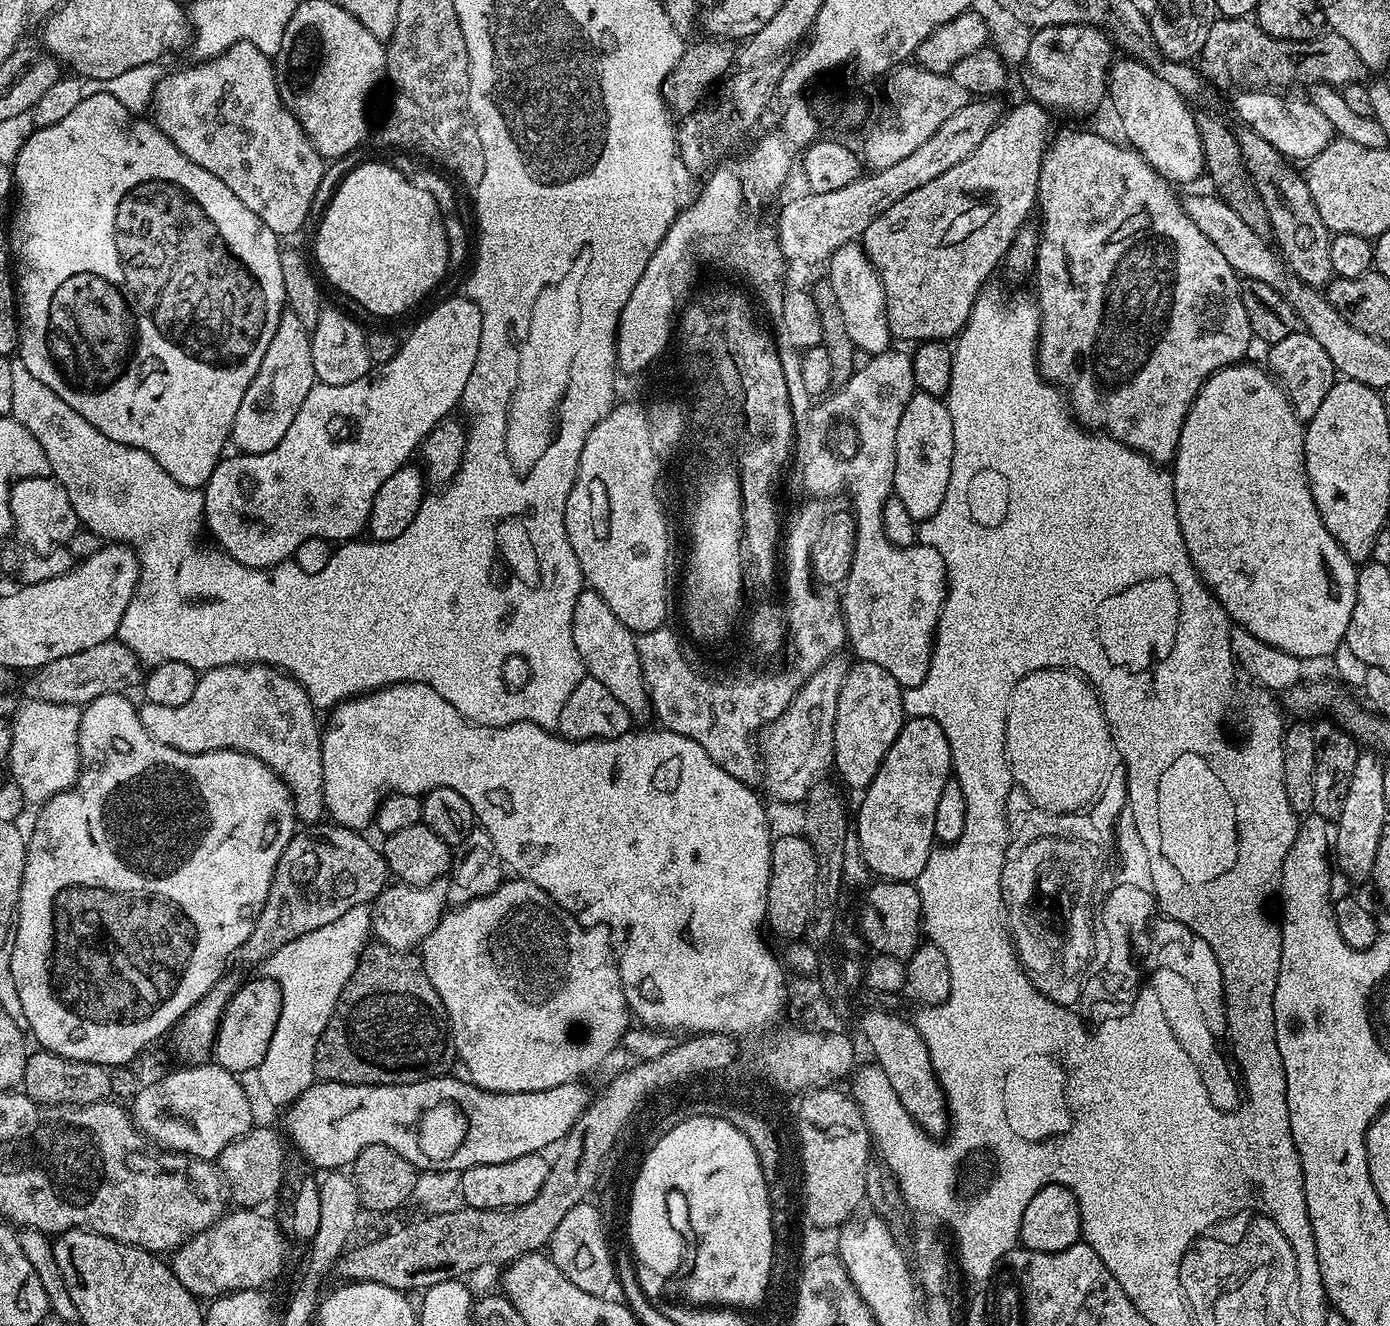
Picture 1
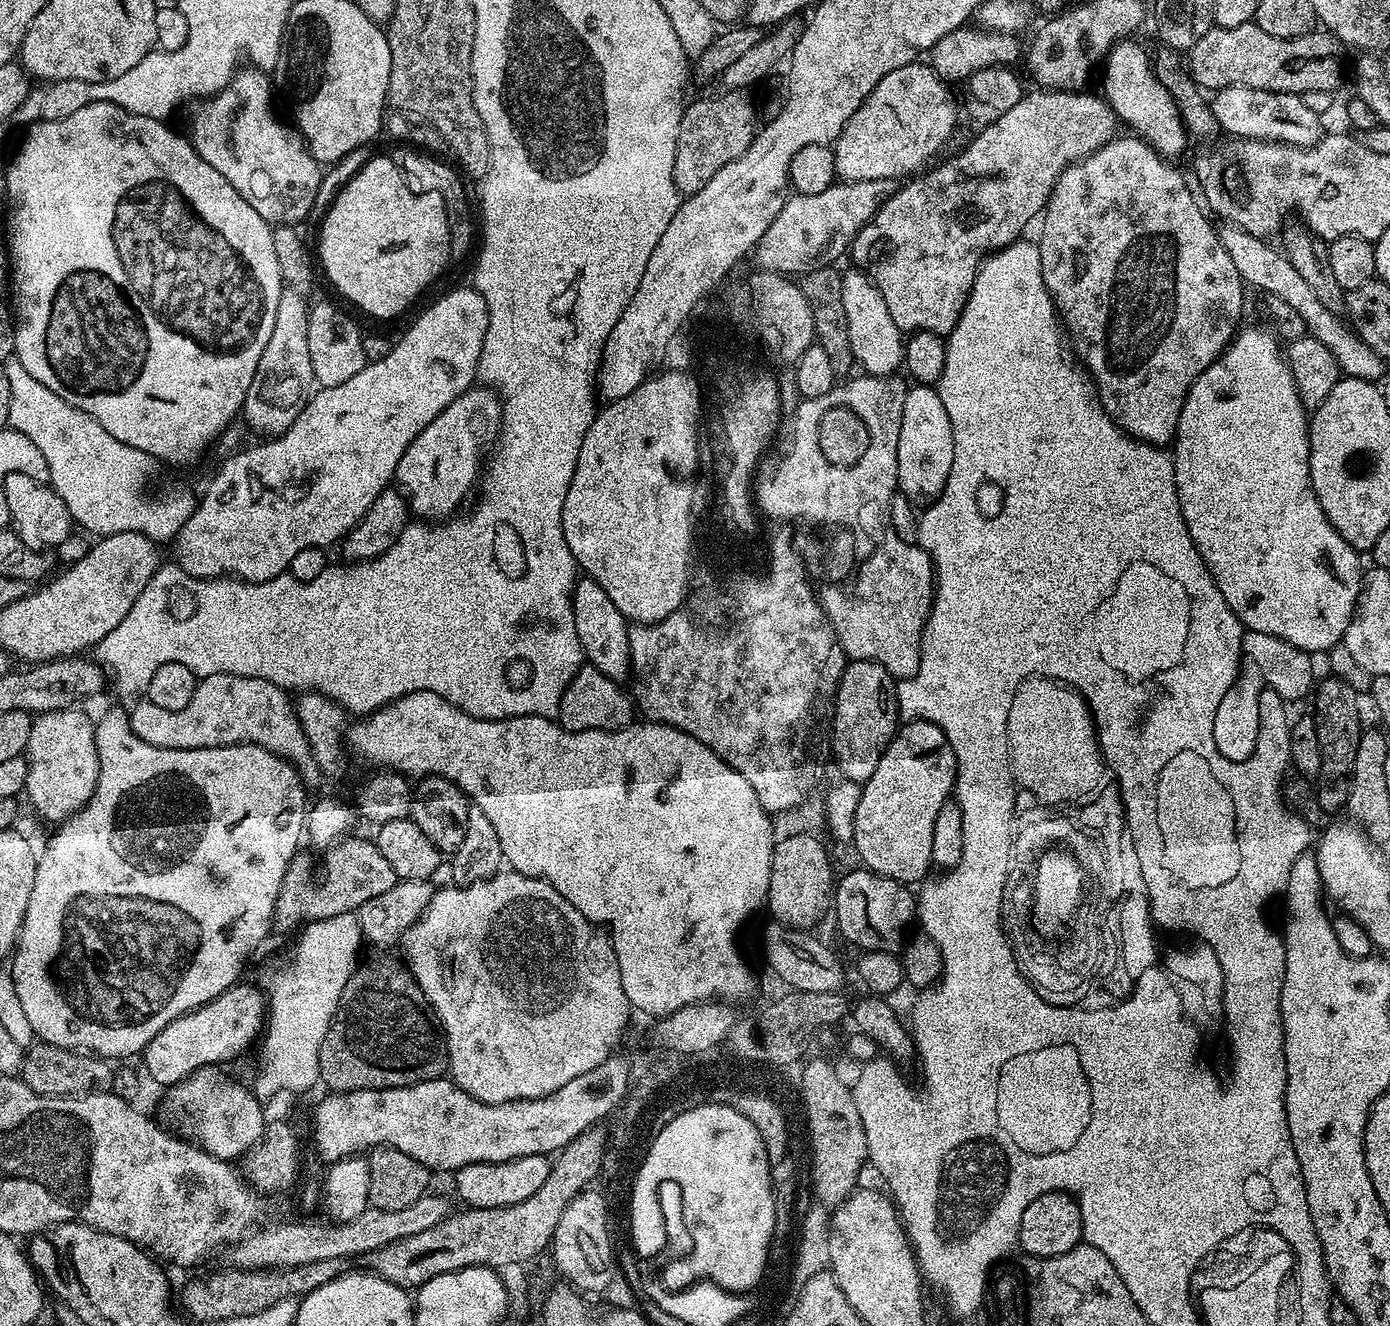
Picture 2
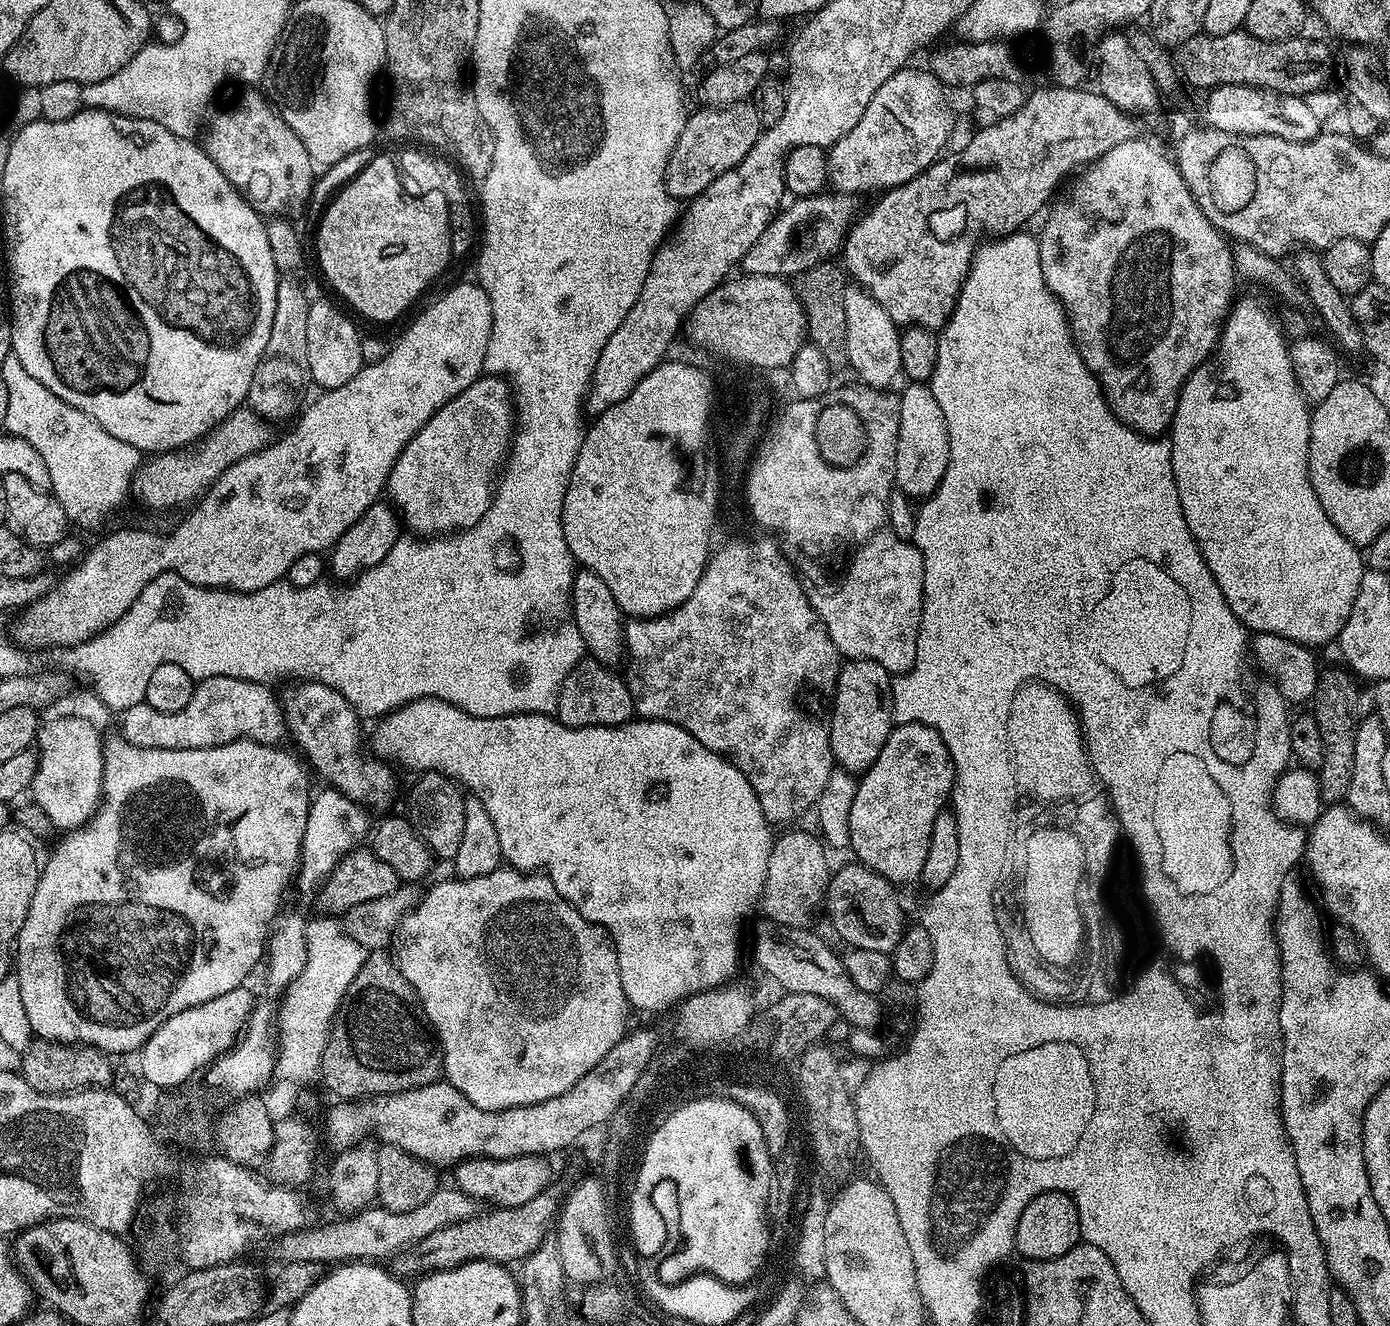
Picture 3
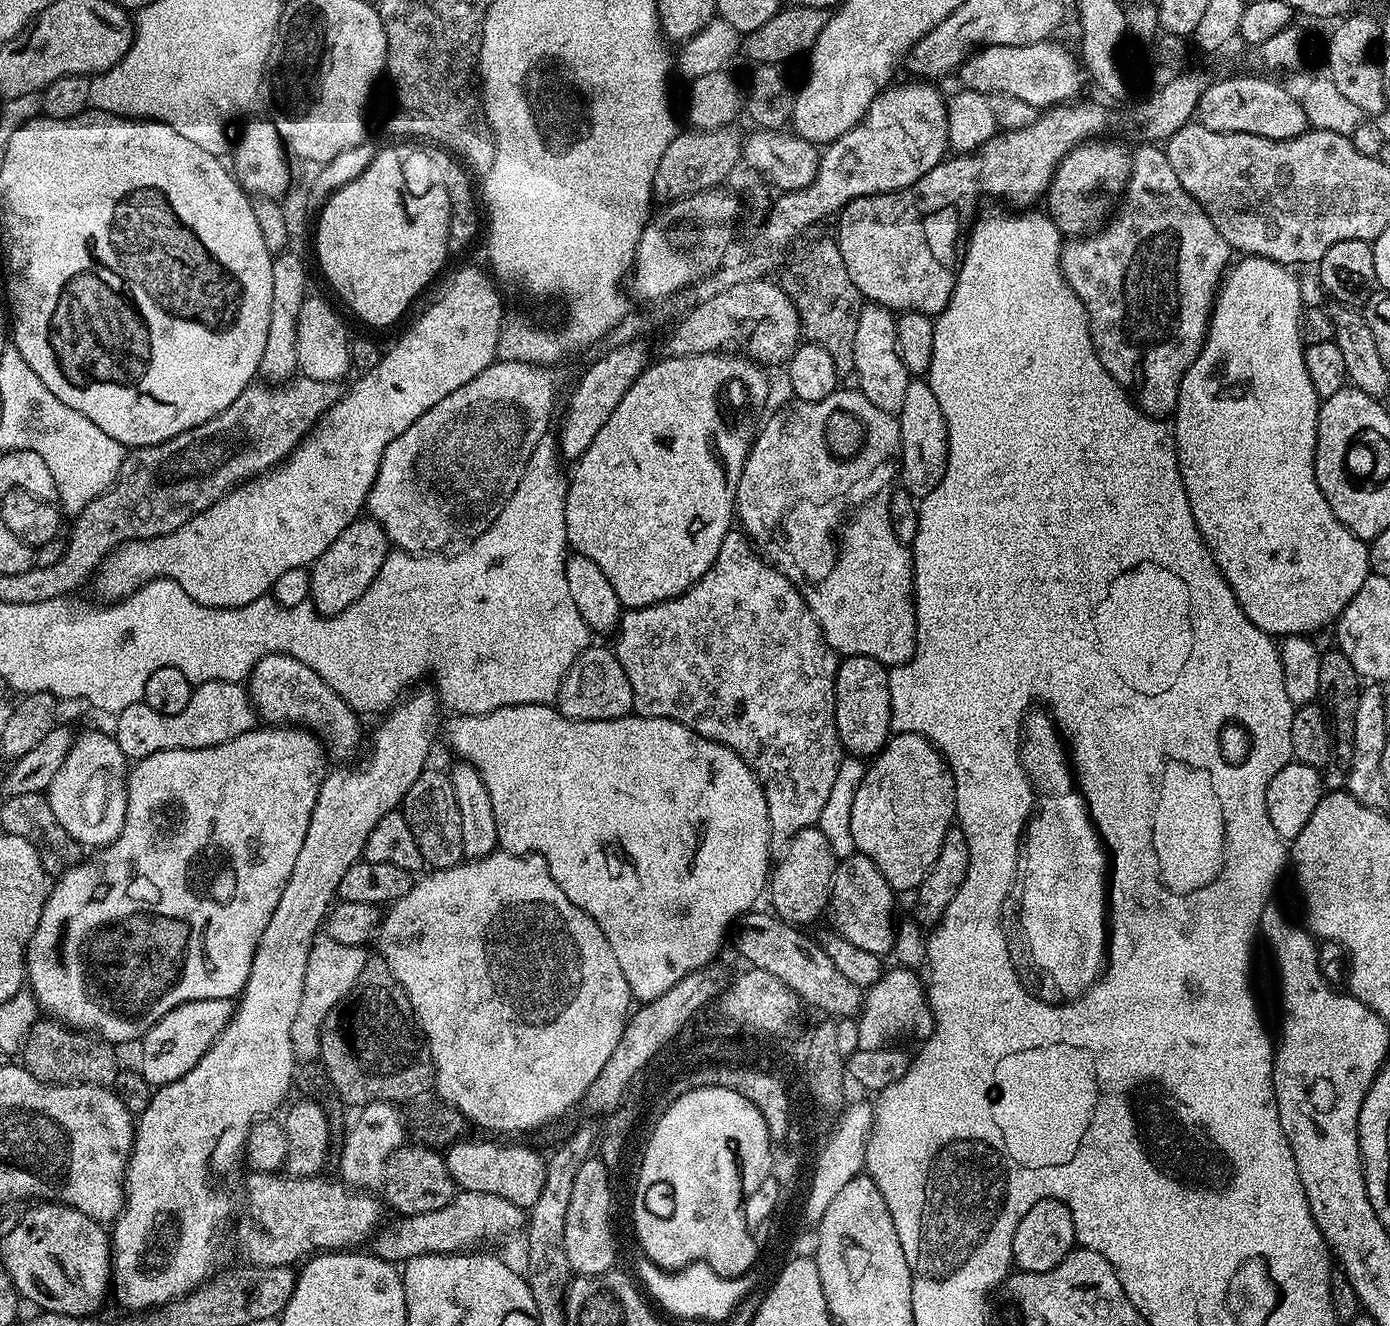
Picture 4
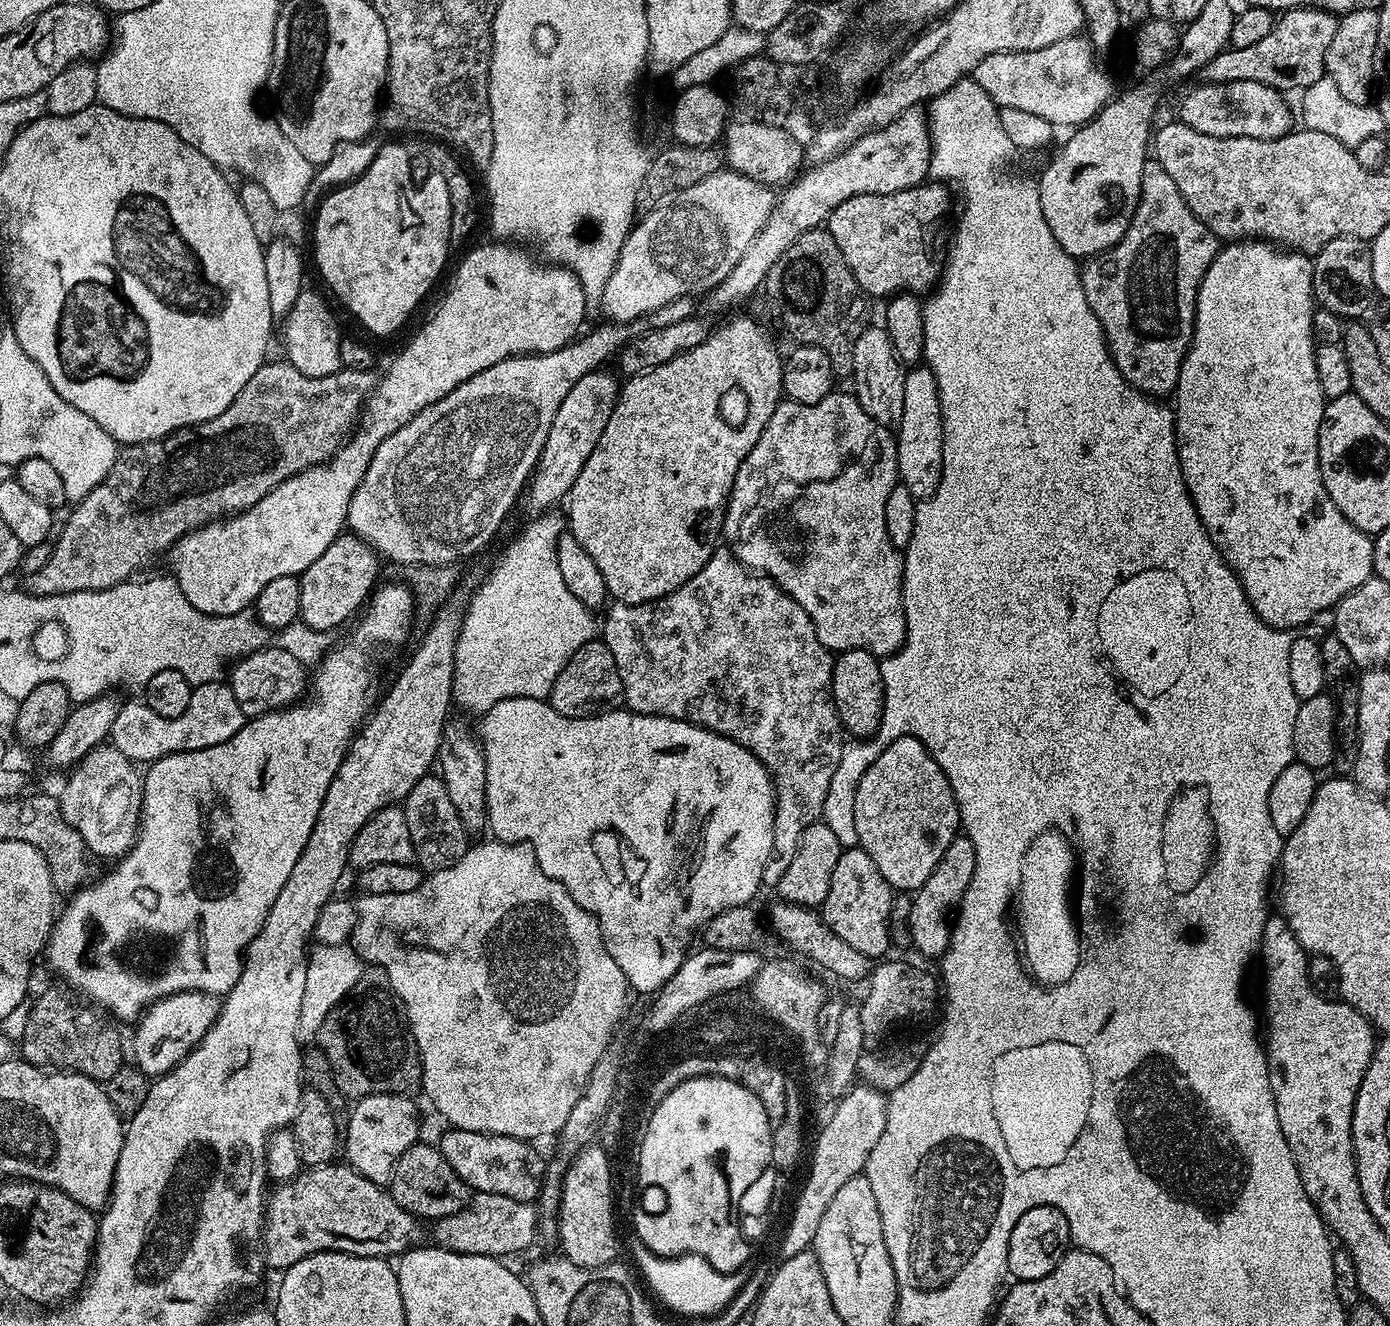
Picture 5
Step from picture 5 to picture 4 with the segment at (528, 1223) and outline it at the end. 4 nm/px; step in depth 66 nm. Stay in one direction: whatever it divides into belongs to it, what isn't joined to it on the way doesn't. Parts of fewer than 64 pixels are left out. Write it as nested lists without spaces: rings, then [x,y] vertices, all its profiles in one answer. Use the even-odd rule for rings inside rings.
[[[460,1190],[450,1202],[446,1202],[446,1206],[438,1206],[438,1210],[426,1210],[426,1214],[400,1216],[389,1228],[381,1227],[374,1236],[374,1252],[381,1260],[389,1262],[407,1262],[415,1256],[433,1254],[464,1254],[469,1250],[479,1249],[476,1247],[487,1240],[512,1236],[519,1228],[521,1231],[525,1224],[525,1209],[514,1206],[514,1202],[506,1202],[506,1198],[498,1198],[498,1194]]]

